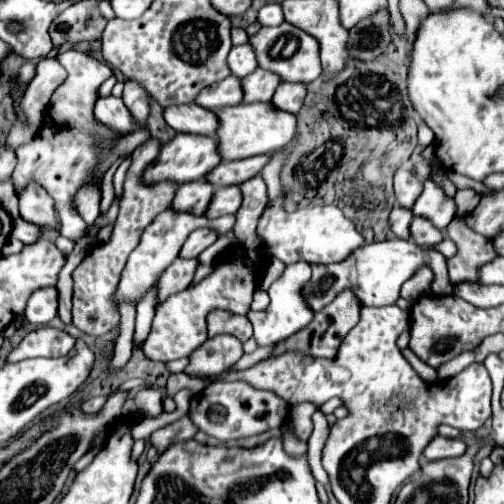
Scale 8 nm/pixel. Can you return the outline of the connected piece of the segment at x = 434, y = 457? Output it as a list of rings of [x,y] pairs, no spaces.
[[[436,435],[428,447],[424,449],[426,461],[438,461],[444,457],[460,457],[464,453],[464,441],[460,439],[446,439],[442,435]]]

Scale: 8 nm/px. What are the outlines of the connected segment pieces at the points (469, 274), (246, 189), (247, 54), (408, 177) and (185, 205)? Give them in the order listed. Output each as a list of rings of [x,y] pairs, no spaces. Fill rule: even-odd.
[[[456,217],[446,227],[452,241],[458,245],[458,253],[448,259],[448,277],[450,285],[460,283],[478,283],[480,267],[498,257],[492,239],[482,237],[480,233],[466,227],[464,219]]]
[[[260,175],[244,181],[240,185],[242,191],[242,205],[236,211],[236,225],[234,225],[234,235],[238,243],[246,249],[256,249],[258,239],[256,239],[256,225],[258,219],[264,211],[266,203],[266,185]]]
[[[246,43],[246,45],[238,45],[238,47],[232,47],[230,55],[228,55],[228,69],[234,77],[242,79],[246,77],[248,73],[256,71],[256,55],[252,53],[252,47]]]
[[[400,167],[394,175],[394,191],[396,191],[398,205],[410,209],[422,193],[422,181],[408,167]]]
[[[190,181],[186,185],[180,185],[174,193],[174,199],[170,207],[174,211],[188,211],[192,215],[202,215],[204,209],[208,209],[208,201],[212,199],[214,187],[208,185],[208,181]]]

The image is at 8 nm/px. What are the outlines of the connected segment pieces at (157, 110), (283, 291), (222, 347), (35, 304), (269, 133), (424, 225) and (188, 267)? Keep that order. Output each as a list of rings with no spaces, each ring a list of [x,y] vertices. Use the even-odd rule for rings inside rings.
[[[154,100],[150,101],[150,115],[146,125],[150,131],[151,137],[157,139],[161,144],[168,142],[172,137],[167,137],[166,123],[163,119],[163,109]]]
[[[298,261],[292,263],[284,269],[284,273],[270,285],[268,295],[270,295],[270,305],[264,313],[252,313],[248,311],[248,319],[254,325],[254,337],[258,341],[260,347],[268,347],[274,345],[274,341],[282,341],[286,337],[290,337],[292,333],[296,333],[298,329],[306,327],[312,321],[314,311],[308,309],[308,303],[302,297],[302,289],[304,285],[310,281],[310,265],[306,261]]]
[[[228,333],[210,337],[208,341],[204,341],[204,345],[192,351],[190,363],[184,373],[196,379],[220,375],[230,369],[242,357],[242,353],[242,343]]]
[[[44,287],[32,293],[26,305],[26,321],[32,325],[46,325],[58,315],[58,291],[56,287]]]
[[[256,103],[256,105],[234,105],[216,111],[218,115],[218,155],[224,161],[246,159],[254,155],[272,153],[284,145],[288,145],[296,131],[296,117],[292,113],[284,113],[274,109],[270,103]]]
[[[414,217],[410,223],[410,239],[418,245],[436,245],[444,239],[444,233],[436,229],[428,219]]]
[[[176,259],[168,271],[164,271],[164,275],[160,277],[158,281],[158,293],[156,293],[156,305],[164,303],[170,295],[178,293],[178,291],[184,291],[188,287],[188,283],[192,281],[194,277],[194,271],[196,271],[196,265],[198,261],[182,261],[182,259]]]

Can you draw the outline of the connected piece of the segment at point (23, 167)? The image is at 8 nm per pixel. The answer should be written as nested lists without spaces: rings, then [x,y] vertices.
[[[68,49],[60,53],[58,57],[64,69],[68,71],[68,77],[52,93],[44,127],[38,131],[38,135],[30,143],[16,149],[18,165],[12,173],[12,179],[16,181],[16,191],[20,191],[24,185],[32,181],[40,183],[55,201],[55,208],[60,219],[60,235],[77,242],[82,237],[82,233],[86,235],[86,223],[82,221],[78,213],[72,211],[72,197],[78,191],[78,187],[84,183],[84,179],[92,173],[98,161],[96,143],[100,139],[116,137],[116,133],[108,133],[108,129],[104,129],[102,125],[96,125],[92,117],[92,105],[98,99],[96,91],[112,75],[112,71],[106,63],[96,61],[87,52],[76,49]]]

